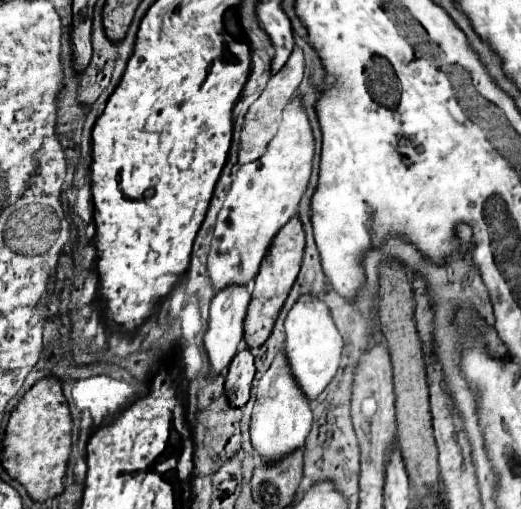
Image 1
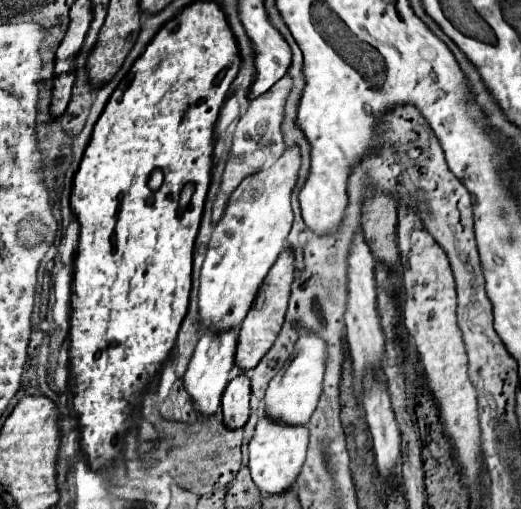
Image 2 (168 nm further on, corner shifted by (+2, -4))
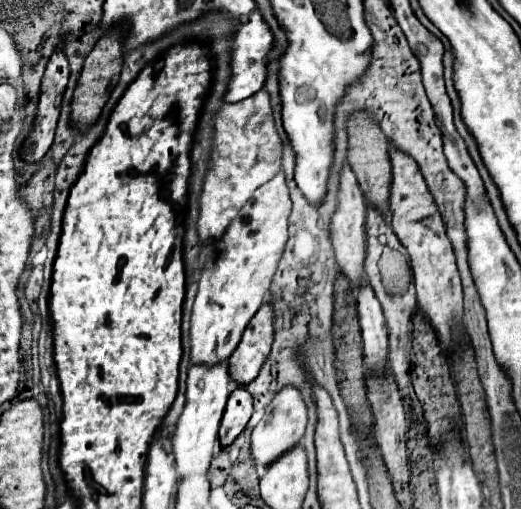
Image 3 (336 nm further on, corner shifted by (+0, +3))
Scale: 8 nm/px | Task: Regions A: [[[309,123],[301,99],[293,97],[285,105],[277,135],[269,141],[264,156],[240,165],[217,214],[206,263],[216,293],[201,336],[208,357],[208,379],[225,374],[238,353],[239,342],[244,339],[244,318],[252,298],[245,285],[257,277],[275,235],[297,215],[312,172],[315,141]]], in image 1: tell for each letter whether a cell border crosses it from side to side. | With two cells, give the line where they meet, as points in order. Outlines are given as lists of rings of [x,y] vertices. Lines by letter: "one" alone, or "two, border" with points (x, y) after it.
A: two, border (244, 286), (229, 284), (222, 287), (216, 293)

